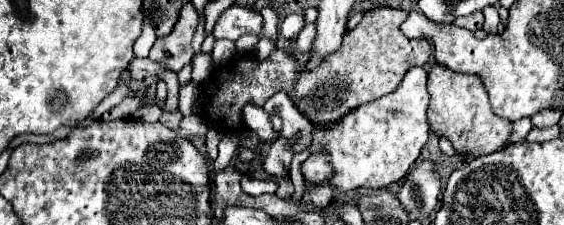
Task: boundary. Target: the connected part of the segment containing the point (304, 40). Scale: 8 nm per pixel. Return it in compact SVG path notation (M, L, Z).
M307 25L307 27L299 33L299 37L297 37L297 41L295 41L297 55L305 55L305 53L309 53L309 51L301 51L301 47L309 47L311 41L313 41L313 37L315 37L315 25Z

